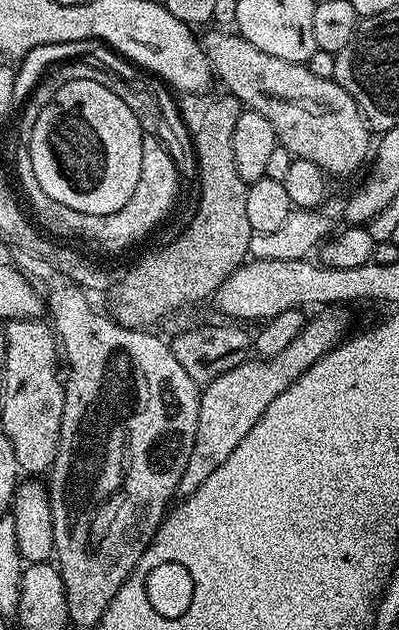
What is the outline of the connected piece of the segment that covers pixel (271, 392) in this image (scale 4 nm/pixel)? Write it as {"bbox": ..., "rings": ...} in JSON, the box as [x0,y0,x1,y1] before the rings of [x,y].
{"bbox":[176,308,348,496],"rings":[[[324,308],[305,321],[302,332],[282,348],[272,358],[253,357],[251,360],[238,364],[238,368],[230,368],[218,380],[208,383],[203,387],[198,408],[198,428],[194,436],[194,448],[190,452],[190,460],[186,460],[186,472],[176,489],[177,495],[187,496],[192,494],[218,468],[229,458],[230,452],[242,444],[246,432],[254,428],[256,421],[274,404],[276,397],[298,376],[302,376],[324,354],[329,354],[345,341],[348,330],[348,314],[344,308]]]}

